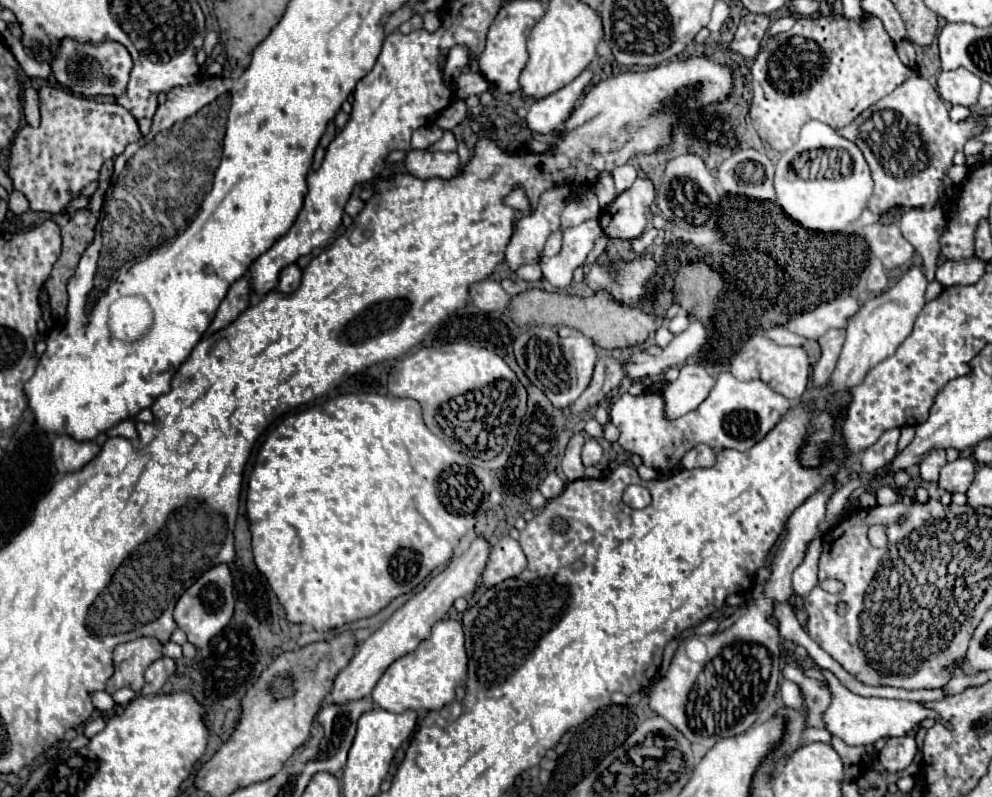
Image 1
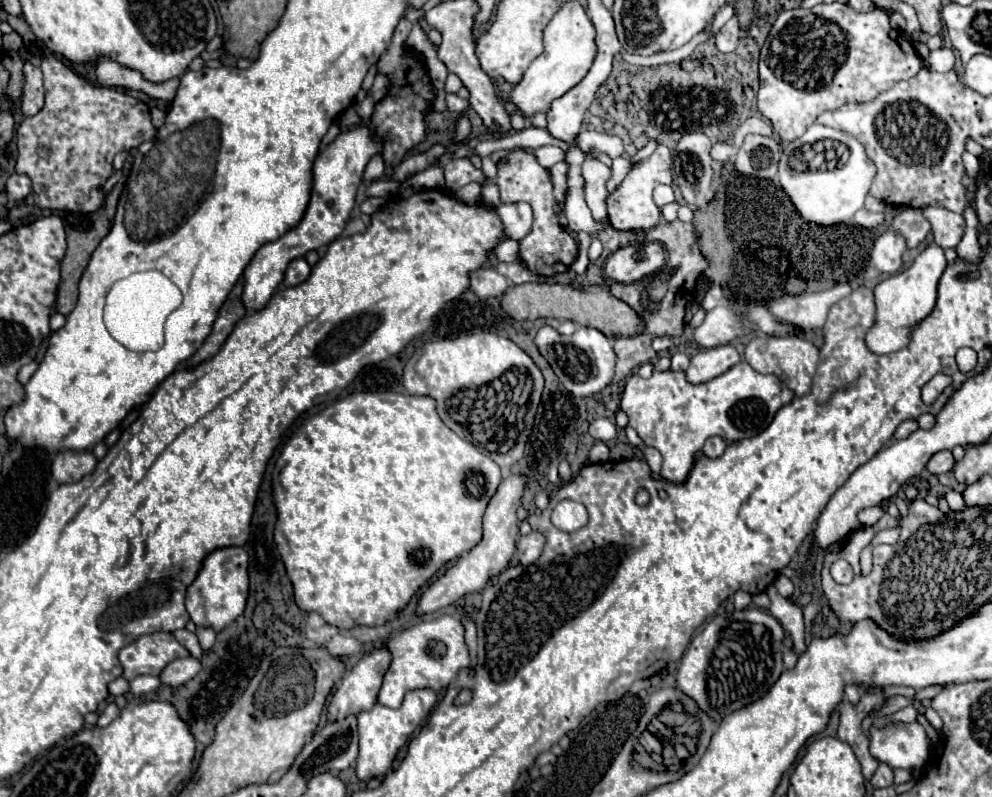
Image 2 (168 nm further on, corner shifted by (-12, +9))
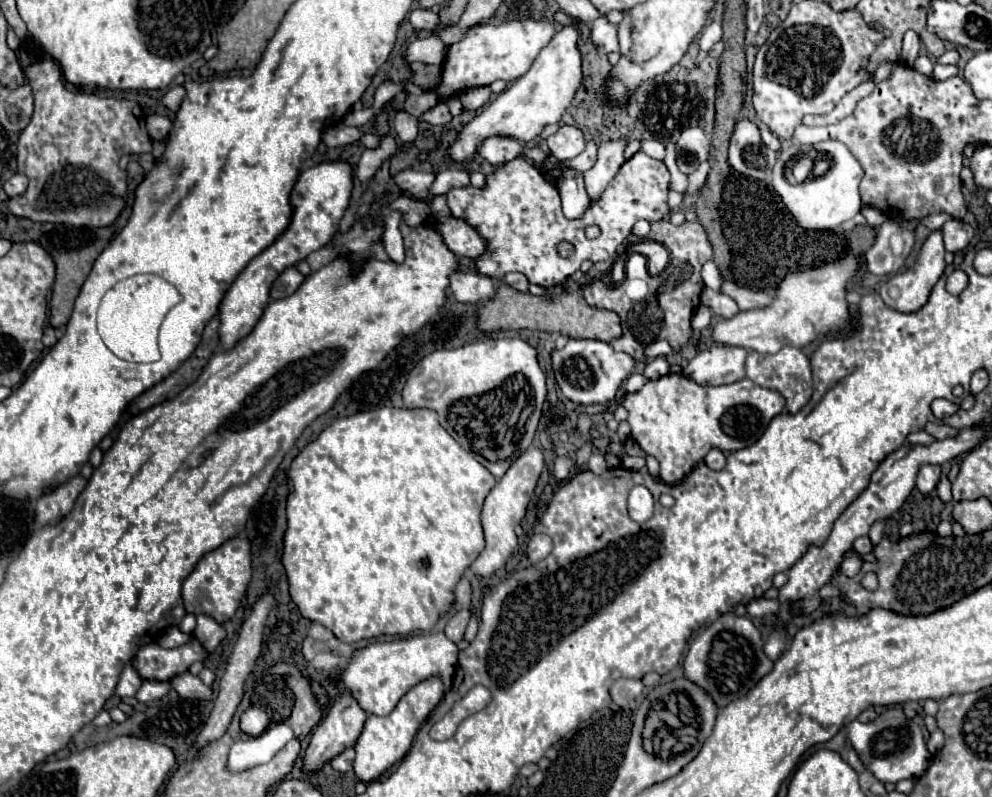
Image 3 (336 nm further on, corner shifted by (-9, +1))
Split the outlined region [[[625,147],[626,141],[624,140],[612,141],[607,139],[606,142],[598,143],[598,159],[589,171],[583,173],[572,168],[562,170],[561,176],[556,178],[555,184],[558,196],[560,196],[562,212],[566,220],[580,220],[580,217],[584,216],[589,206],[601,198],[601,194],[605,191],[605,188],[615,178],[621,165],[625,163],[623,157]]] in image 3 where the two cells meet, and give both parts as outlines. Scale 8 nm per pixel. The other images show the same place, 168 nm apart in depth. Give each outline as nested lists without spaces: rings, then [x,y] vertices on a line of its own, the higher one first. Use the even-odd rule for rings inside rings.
[[[606,140],[598,143],[598,159],[595,165],[585,171],[584,185],[589,196],[591,204],[596,203],[605,188],[615,178],[621,165],[625,163],[624,150],[626,141],[624,140]]]
[[[572,168],[562,170],[555,184],[566,220],[580,220],[592,205],[584,185],[584,173]]]

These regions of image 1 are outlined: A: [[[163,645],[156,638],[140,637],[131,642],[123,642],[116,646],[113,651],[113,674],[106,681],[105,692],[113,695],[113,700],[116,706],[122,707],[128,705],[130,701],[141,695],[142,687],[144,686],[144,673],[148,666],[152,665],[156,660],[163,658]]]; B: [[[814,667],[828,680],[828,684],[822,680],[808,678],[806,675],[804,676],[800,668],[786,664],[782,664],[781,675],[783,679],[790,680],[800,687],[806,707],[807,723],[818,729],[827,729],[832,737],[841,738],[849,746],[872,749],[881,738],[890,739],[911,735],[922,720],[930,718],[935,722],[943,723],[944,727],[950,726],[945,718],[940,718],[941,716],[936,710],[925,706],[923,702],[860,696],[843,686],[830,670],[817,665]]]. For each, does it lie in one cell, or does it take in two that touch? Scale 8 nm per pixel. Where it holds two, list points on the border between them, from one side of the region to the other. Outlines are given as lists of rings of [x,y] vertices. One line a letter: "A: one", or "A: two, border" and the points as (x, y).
A: two, border (113, 695), (125, 686), (130, 688), (136, 695)
B: two, border (828, 684), (830, 700), (821, 713), (824, 727)

